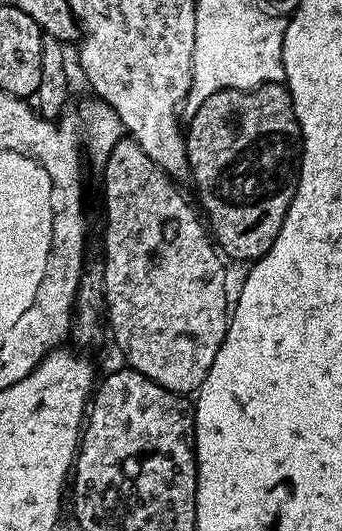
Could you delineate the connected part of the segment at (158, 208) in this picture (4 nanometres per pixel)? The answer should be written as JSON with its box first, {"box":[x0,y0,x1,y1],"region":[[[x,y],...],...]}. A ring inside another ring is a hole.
{"box":[103,136,227,395],"region":[[[122,136],[119,143],[111,151],[103,166],[105,172],[105,304],[107,306],[107,325],[111,330],[111,337],[117,340],[117,345],[125,349],[125,357],[128,368],[139,371],[147,379],[162,385],[172,393],[182,395],[192,394],[201,388],[203,379],[207,379],[207,371],[211,371],[211,363],[215,363],[215,355],[225,338],[225,327],[227,324],[227,301],[225,305],[225,269],[221,266],[223,257],[215,248],[198,210],[193,209],[185,202],[185,197],[176,189],[174,182],[168,175],[149,158],[147,151],[139,147],[139,143],[132,137]]]}

